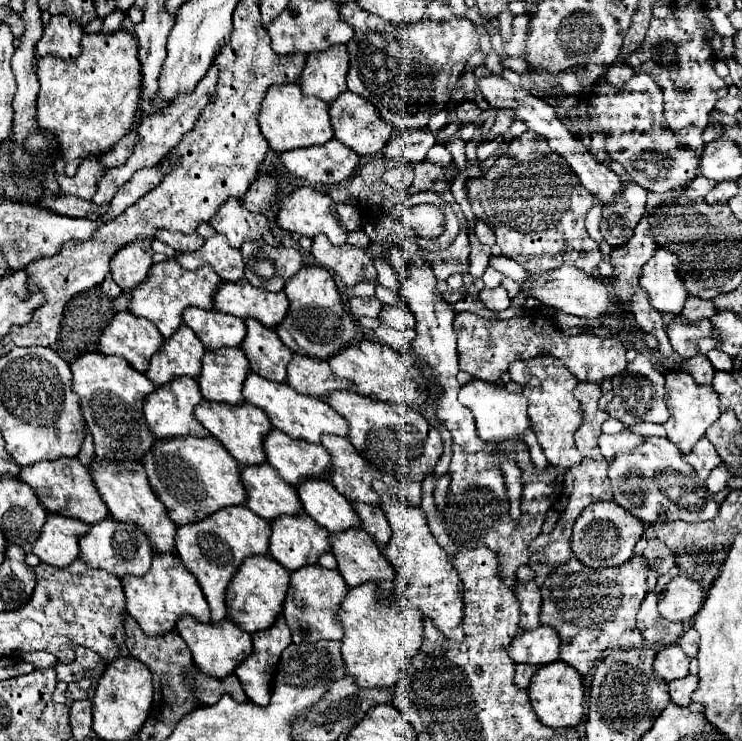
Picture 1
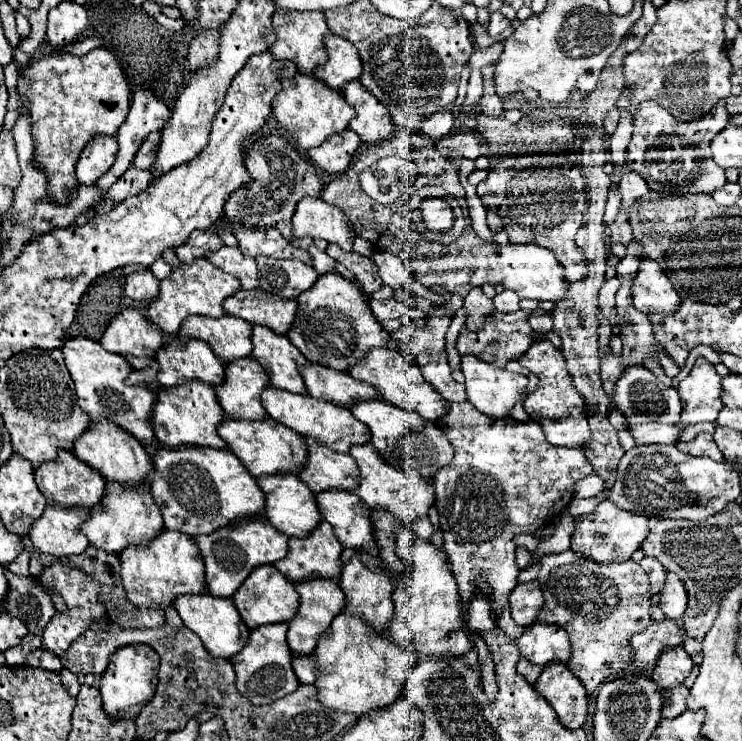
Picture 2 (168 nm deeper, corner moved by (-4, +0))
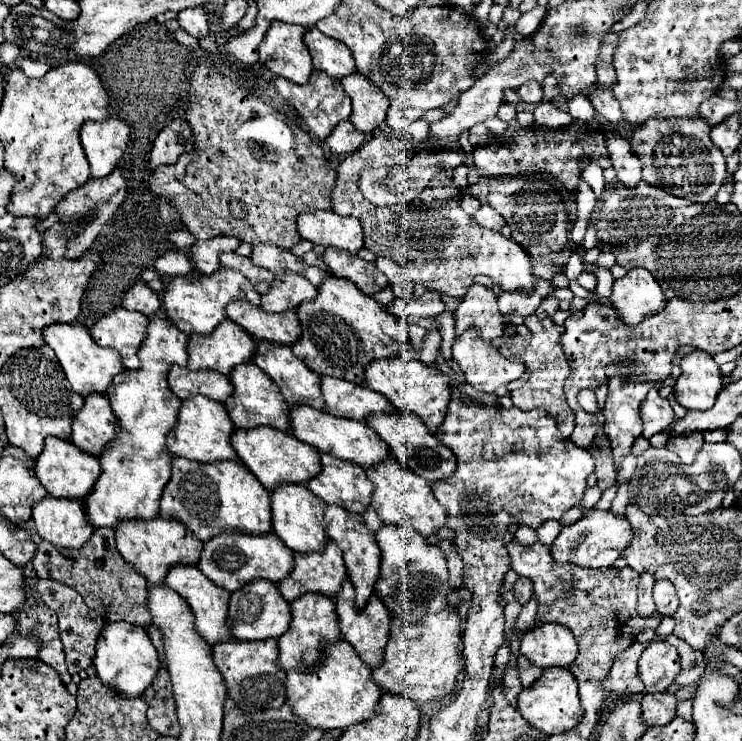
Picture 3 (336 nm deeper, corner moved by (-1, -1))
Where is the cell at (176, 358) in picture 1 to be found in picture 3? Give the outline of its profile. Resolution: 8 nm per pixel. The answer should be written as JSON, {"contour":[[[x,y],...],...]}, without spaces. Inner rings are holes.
{"contour":[[[172,366],[168,374],[168,386],[182,400],[196,394],[204,394],[208,398],[224,402],[232,394],[230,378],[216,370],[212,372],[212,370],[190,370],[182,366]]]}

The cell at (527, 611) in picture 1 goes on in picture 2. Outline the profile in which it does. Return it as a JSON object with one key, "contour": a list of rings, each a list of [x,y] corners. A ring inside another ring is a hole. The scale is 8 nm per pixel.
{"contour":[[[529,581],[523,585],[517,585],[517,589],[511,593],[509,599],[511,617],[517,625],[529,627],[537,621],[537,613],[543,607],[543,593],[539,589],[537,581]]]}

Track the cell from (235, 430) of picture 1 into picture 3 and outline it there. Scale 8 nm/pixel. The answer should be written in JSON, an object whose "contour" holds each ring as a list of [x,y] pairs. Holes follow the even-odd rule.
{"contour":[[[252,428],[252,430],[236,430],[232,434],[232,446],[238,454],[238,458],[242,460],[242,464],[262,482],[262,486],[266,490],[274,490],[276,486],[280,486],[282,482],[308,482],[310,478],[314,478],[320,472],[320,452],[310,446],[304,444],[300,440],[296,440],[292,434],[288,432],[280,432],[276,428]]]}

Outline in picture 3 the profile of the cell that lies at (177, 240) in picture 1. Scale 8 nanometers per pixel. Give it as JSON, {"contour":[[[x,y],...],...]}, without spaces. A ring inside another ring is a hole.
{"contour":[[[216,236],[216,238],[204,240],[204,242],[196,240],[188,248],[188,256],[190,256],[190,260],[198,272],[212,274],[220,266],[218,254],[220,252],[234,252],[238,248],[238,244],[240,244],[238,238],[228,238],[228,236]]]}

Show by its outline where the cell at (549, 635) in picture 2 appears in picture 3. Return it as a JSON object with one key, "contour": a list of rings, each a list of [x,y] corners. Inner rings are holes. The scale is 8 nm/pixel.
{"contour":[[[538,624],[520,636],[520,654],[540,668],[568,666],[578,656],[578,644],[562,624]]]}

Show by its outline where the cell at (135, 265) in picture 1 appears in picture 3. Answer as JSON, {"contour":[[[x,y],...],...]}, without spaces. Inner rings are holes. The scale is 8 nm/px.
{"contour":[[[136,282],[122,298],[122,306],[126,310],[136,310],[142,314],[152,314],[160,308],[160,296],[148,288],[144,282]]]}

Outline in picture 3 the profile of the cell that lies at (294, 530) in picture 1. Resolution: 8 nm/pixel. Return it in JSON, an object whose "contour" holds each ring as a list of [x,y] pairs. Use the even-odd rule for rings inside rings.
{"contour":[[[328,540],[326,550],[322,552],[296,552],[294,568],[284,580],[278,582],[278,590],[288,602],[306,592],[320,592],[334,598],[342,588],[344,578],[346,566],[342,560],[342,550]]]}

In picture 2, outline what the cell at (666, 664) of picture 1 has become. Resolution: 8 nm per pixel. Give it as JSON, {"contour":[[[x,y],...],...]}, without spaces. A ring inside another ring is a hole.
{"contour":[[[683,645],[673,647],[673,649],[663,649],[651,673],[651,679],[661,689],[671,689],[673,685],[681,685],[685,677],[691,673],[691,669],[693,669],[693,661],[683,649]]]}

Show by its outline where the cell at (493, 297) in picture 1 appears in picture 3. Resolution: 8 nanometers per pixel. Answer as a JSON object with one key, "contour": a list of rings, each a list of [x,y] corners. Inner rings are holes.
{"contour":[[[538,278],[536,280],[536,290],[532,294],[526,292],[502,292],[498,296],[498,306],[502,314],[510,314],[510,316],[530,316],[534,314],[534,310],[540,306],[540,302],[544,300],[544,296],[554,290],[552,282]]]}

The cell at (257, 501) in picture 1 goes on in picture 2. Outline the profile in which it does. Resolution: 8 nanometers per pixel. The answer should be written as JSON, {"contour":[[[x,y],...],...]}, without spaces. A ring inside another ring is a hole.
{"contour":[[[293,473],[263,475],[257,479],[257,483],[263,489],[265,499],[267,499],[265,517],[281,533],[289,537],[307,537],[321,523],[321,513],[319,513],[315,495],[311,493],[311,489],[307,489],[307,485],[303,485],[303,481],[299,481],[297,475]]]}

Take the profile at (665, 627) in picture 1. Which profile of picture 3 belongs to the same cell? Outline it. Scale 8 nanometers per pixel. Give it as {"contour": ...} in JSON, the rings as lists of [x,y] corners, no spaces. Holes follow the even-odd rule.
{"contour":[[[634,642],[628,650],[624,650],[616,658],[610,674],[604,680],[604,688],[608,690],[610,698],[602,704],[600,712],[606,710],[616,698],[620,698],[624,694],[638,694],[644,690],[644,684],[638,678],[638,660],[640,660],[640,654],[644,652],[644,648],[646,648],[646,644]]]}

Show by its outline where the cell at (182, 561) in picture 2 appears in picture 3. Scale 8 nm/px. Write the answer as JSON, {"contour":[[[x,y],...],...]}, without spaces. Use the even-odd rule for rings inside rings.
{"contour":[[[162,516],[148,522],[120,522],[120,526],[116,526],[116,546],[124,562],[154,586],[164,584],[164,578],[172,566],[196,566],[202,554],[200,540],[196,540],[178,520],[166,520]]]}

